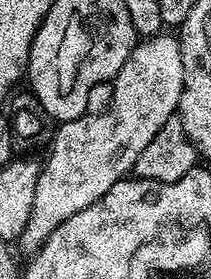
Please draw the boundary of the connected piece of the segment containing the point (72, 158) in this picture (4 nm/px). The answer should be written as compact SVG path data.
M162 33L148 38L134 47L123 69L117 74L117 78L112 80L113 100L102 115L86 113L80 119L61 123L54 130L51 146L48 148L49 160L46 161L45 167L43 163L37 176L31 217L27 217L27 225L19 237L23 250L29 251L28 253L37 252L44 245L45 238L59 225L63 225L67 217L79 213L79 209L87 209L87 205L99 201L103 193L107 193L119 180L126 178L133 171L139 153L143 153L143 149L151 145L155 133L163 129L168 119L174 118L185 88L185 70L181 60L181 44L174 36L172 39L168 34Z

